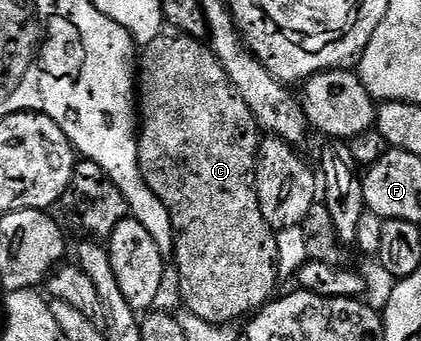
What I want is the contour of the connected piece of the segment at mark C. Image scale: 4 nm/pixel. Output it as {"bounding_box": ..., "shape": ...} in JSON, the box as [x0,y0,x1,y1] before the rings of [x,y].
{"bounding_box":[138,31,278,325],"shape":[[[161,31],[158,39],[143,46],[138,57],[138,163],[140,173],[144,176],[144,181],[150,187],[150,191],[154,191],[154,195],[158,195],[158,199],[172,217],[172,232],[175,234],[176,273],[180,276],[180,293],[184,296],[183,308],[198,315],[198,318],[204,319],[208,324],[231,325],[239,322],[239,317],[243,313],[255,314],[274,297],[272,288],[278,283],[277,255],[274,252],[276,233],[264,220],[254,184],[256,159],[260,155],[261,140],[262,130],[256,124],[250,107],[246,107],[246,103],[237,95],[232,80],[220,66],[212,49],[208,48],[203,40],[192,37],[189,33]]]}

